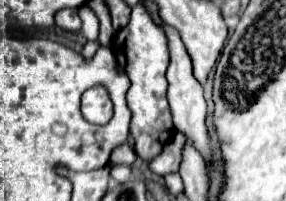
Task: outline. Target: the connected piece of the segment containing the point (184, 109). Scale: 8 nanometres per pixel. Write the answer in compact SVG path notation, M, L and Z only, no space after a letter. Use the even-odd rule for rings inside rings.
M164 26L164 32L168 36L168 44L170 44L170 66L166 72L166 80L168 80L168 102L170 102L170 110L172 110L172 118L174 118L174 128L180 130L182 134L186 134L188 138L194 140L196 148L200 148L204 160L208 160L210 148L208 148L208 130L206 130L206 100L202 96L202 84L194 78L192 74L192 60L180 40L180 34L174 32L174 28Z

